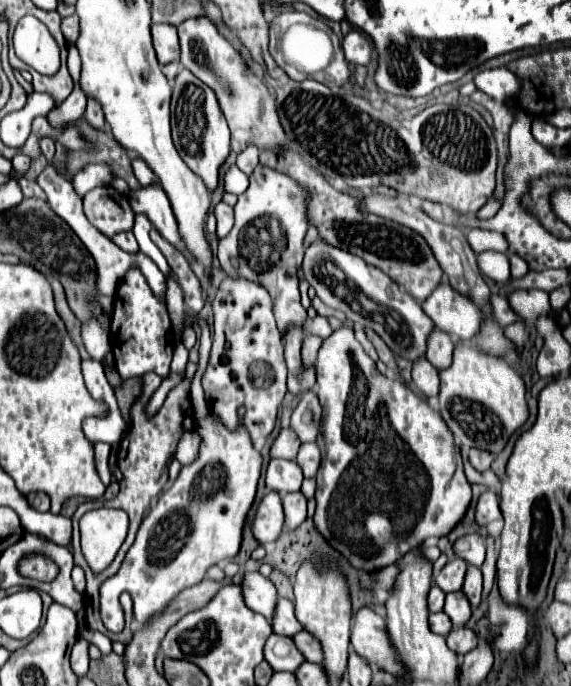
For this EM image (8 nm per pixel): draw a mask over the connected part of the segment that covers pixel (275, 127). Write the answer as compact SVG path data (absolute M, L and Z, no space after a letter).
M209 17L187 19L177 27L177 31L181 43L181 65L215 91L231 129L231 149L241 153L249 143L255 143L259 149L281 151L287 143L277 119L275 99L267 85L249 71L239 51L215 29Z

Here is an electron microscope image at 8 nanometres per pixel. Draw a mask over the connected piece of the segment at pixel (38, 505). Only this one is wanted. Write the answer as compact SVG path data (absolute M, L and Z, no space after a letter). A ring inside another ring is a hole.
M29 493L27 501L31 507L35 507L37 511L49 511L51 509L51 499L45 493Z

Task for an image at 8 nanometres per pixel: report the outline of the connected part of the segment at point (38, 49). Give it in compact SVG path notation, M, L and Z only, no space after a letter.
M25 16L13 33L15 53L23 63L43 75L59 71L59 46L47 27L34 16Z

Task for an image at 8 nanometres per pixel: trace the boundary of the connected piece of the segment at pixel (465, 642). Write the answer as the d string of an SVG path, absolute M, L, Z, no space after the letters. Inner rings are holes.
M459 627L447 635L447 645L457 655L465 655L477 647L477 635L467 627Z

